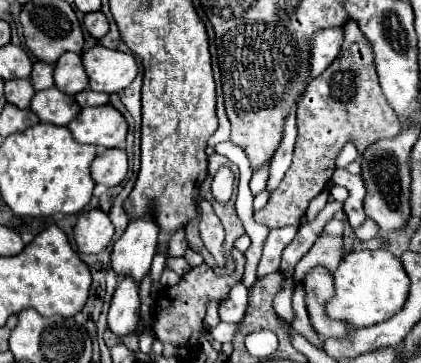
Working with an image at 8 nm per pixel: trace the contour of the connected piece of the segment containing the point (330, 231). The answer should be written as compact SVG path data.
M329 220L325 224L325 238L319 238L319 242L313 244L313 248L297 262L295 266L295 280L303 280L315 266L325 266L329 270L329 274L333 276L333 270L337 270L339 262L341 262L341 246L343 246L343 240L341 234L343 234L343 222L339 220Z

